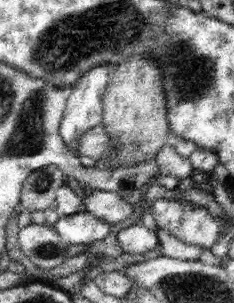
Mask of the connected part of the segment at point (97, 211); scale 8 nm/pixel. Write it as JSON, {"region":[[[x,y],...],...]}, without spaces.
{"region":[[[93,190],[82,200],[85,212],[113,226],[125,221],[135,212],[133,203],[123,200],[117,192]]]}

